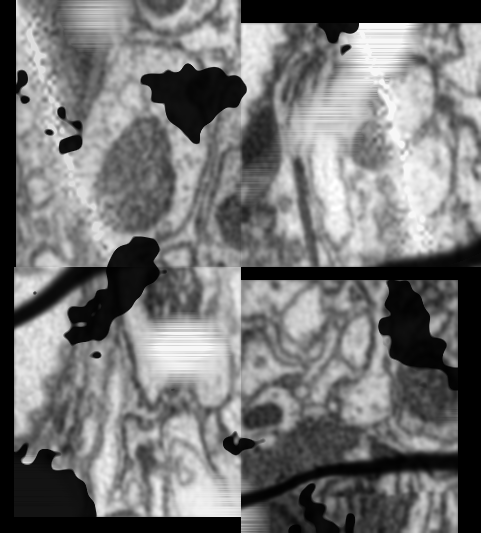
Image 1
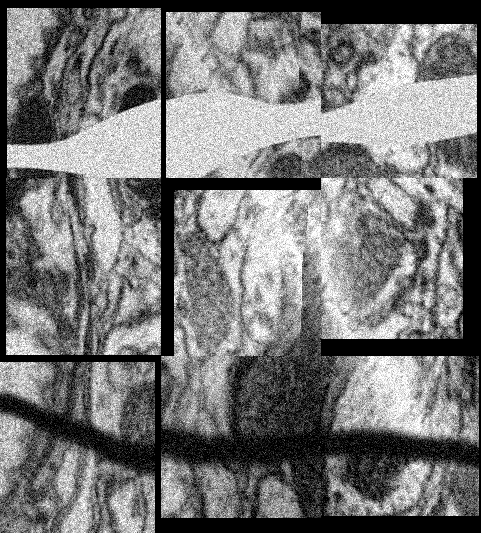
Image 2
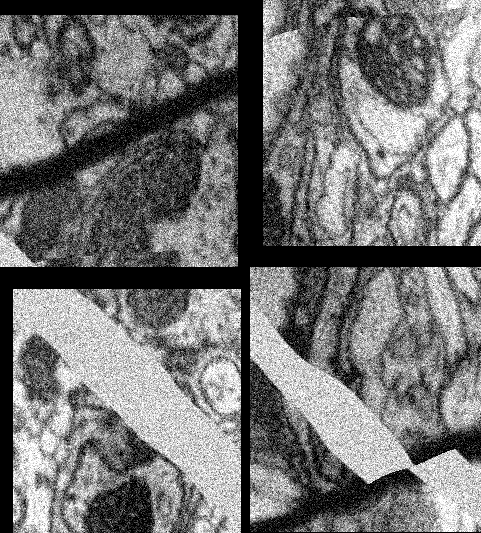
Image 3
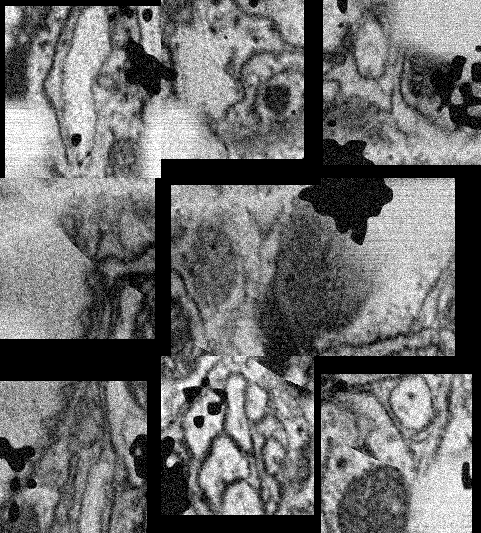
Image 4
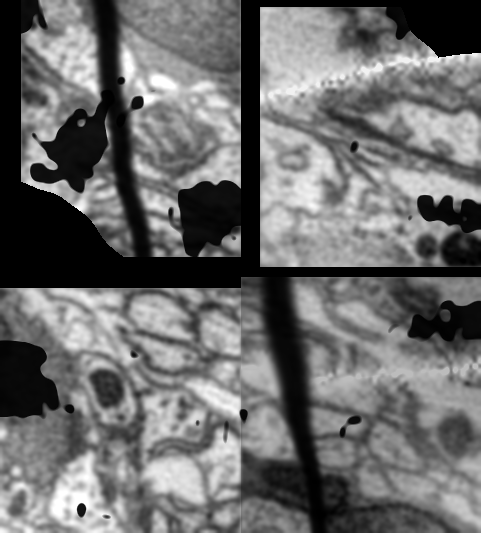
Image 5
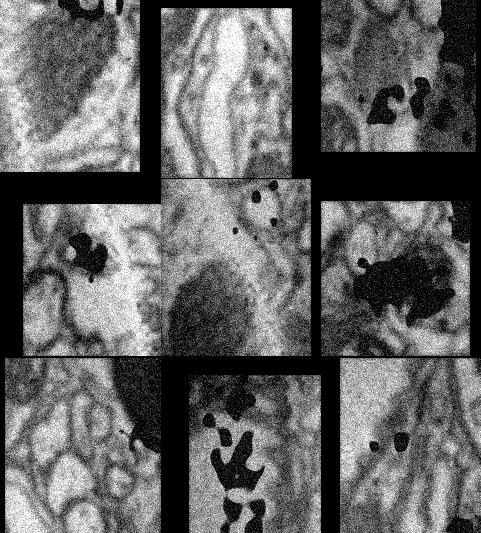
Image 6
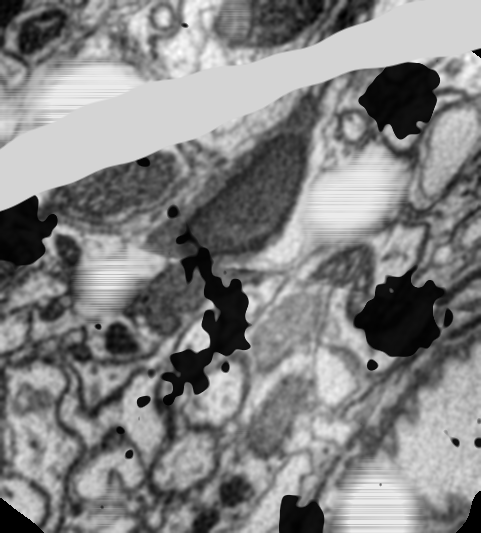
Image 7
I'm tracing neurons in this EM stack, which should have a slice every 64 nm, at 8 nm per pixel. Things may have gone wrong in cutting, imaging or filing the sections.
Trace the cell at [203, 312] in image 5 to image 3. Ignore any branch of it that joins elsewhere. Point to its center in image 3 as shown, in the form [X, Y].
[463, 405]

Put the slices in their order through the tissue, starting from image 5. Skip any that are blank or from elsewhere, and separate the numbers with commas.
5, 2, 1, 7, 6, 4, 3

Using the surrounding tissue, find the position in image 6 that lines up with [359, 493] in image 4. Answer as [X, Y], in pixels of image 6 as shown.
[193, 302]

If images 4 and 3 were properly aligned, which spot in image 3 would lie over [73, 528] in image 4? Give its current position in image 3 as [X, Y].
[314, 211]

